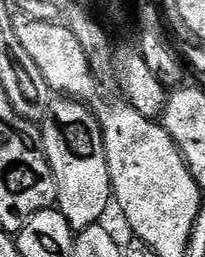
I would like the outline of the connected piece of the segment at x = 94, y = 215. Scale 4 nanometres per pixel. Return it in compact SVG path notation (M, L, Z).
M57 97L50 102L47 113L39 127L41 145L45 149L45 156L55 173L57 182L56 210L72 225L74 232L82 231L88 227L98 226L105 215L105 210L111 207L113 199L113 186L107 169L107 153L105 142L101 136L101 126L97 116L80 99Z

